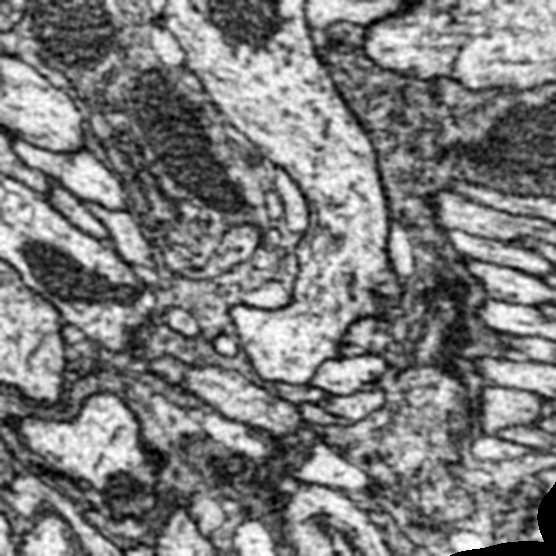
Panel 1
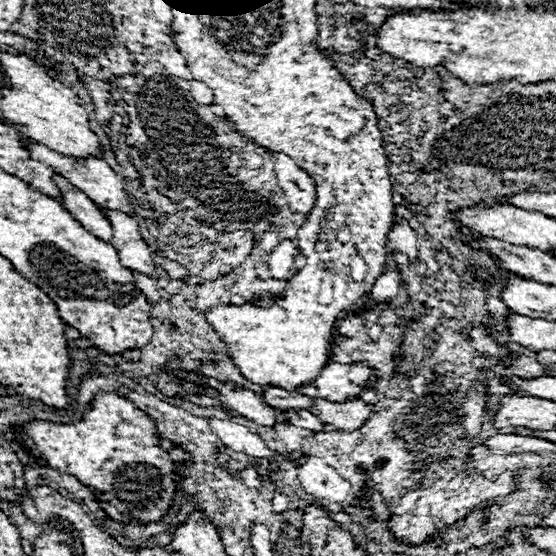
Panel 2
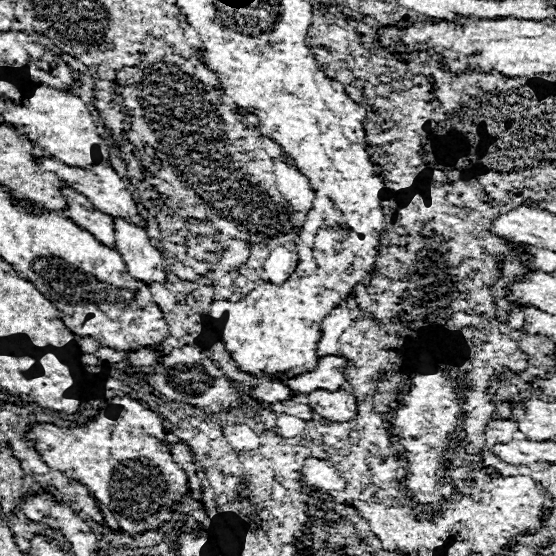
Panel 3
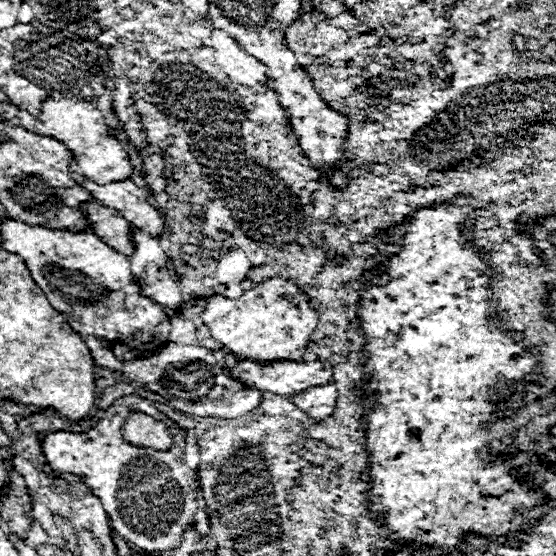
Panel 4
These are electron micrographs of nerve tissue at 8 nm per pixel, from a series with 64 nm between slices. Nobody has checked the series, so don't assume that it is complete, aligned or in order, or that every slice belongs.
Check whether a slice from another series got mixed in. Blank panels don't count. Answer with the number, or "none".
none

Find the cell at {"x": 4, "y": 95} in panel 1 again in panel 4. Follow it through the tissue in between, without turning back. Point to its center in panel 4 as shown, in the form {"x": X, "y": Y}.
{"x": 76, "y": 124}

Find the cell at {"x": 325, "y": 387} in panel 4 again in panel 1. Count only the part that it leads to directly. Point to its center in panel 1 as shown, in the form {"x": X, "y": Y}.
{"x": 358, "y": 406}

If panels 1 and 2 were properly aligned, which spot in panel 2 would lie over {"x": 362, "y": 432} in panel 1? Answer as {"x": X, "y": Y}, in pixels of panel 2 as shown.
{"x": 358, "y": 443}

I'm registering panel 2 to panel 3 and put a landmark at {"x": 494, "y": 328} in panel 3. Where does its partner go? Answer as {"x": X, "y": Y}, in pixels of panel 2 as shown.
{"x": 506, "y": 340}

